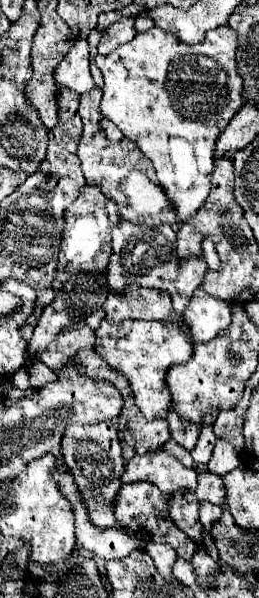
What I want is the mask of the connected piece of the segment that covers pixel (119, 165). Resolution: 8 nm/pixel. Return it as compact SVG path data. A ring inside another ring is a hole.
M98 87L84 93L80 97L80 109L78 109L84 121L84 133L78 143L78 159L84 171L86 183L100 187L108 199L116 201L122 219L130 223L146 223L150 227L158 227L164 223L174 225L176 223L174 211L170 211L170 201L166 199L166 193L156 179L152 163L138 151L138 147L134 147L134 143L128 143L128 139L122 139L120 143L112 145L106 141L104 133L100 133L100 127L98 127L98 119L102 119L102 113L98 107L100 97L102 97L102 91Z

